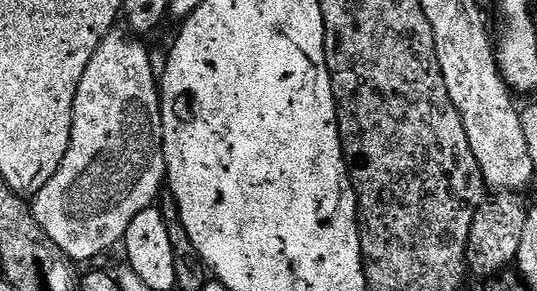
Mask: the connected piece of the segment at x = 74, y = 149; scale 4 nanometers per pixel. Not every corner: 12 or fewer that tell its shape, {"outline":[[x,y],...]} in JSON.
{"outline":[[144,41],[98,43],[72,142],[30,201],[73,263],[166,185]]}

